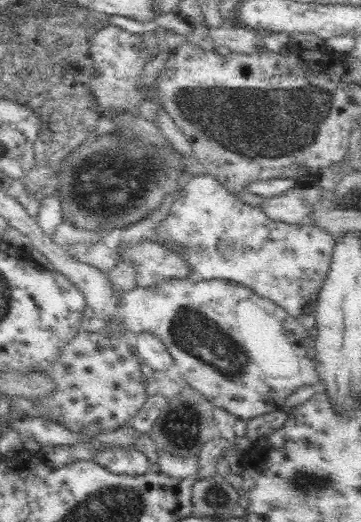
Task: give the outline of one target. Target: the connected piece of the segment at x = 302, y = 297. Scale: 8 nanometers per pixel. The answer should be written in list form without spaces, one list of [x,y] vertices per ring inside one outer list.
[[[209,172],[194,175],[184,180],[183,184],[185,186],[180,196],[177,196],[171,212],[160,226],[161,242],[180,251],[192,264],[199,279],[233,281],[284,307],[293,318],[299,318],[305,313],[307,306],[317,299],[327,276],[334,238],[311,222],[287,223],[271,220],[247,197],[233,196],[234,193]]]

